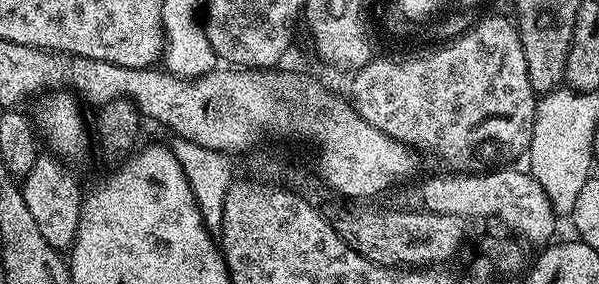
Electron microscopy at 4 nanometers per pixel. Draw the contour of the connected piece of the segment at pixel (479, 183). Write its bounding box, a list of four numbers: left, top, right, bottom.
[406,170,557,244]

